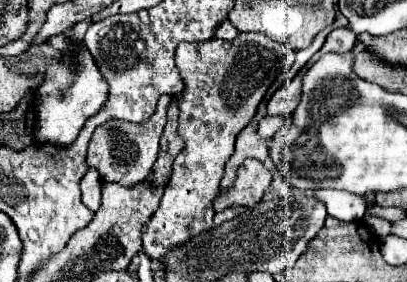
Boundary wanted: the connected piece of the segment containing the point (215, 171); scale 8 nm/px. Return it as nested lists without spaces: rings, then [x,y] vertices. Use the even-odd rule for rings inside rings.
[[[239,33],[233,41],[209,39],[205,43],[179,43],[175,51],[175,63],[179,67],[185,89],[181,93],[179,103],[179,135],[185,143],[183,151],[173,161],[173,175],[165,187],[165,195],[159,203],[159,209],[151,215],[147,225],[143,225],[143,249],[151,259],[161,259],[171,245],[177,247],[201,231],[213,227],[213,209],[211,201],[219,193],[219,183],[223,179],[225,163],[233,153],[233,143],[237,133],[251,121],[257,105],[261,103],[265,91],[271,81],[285,69],[289,69],[295,61],[295,51],[287,49],[287,45],[277,43],[261,33]]]

